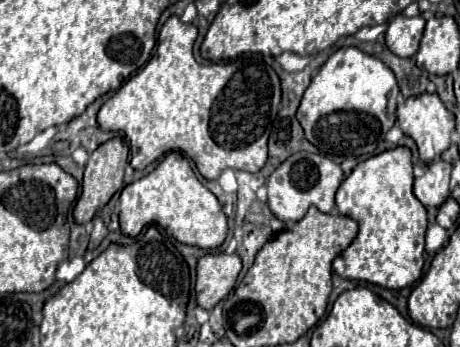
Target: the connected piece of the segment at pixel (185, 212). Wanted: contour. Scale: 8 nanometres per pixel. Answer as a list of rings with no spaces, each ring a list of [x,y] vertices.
[[[178,151],[168,153],[152,173],[122,189],[120,225],[118,216],[113,215],[107,228],[110,232],[120,228],[124,235],[136,237],[148,225],[160,225],[180,243],[200,249],[218,249],[224,243],[228,231],[226,215],[216,195],[198,181],[190,161]]]

